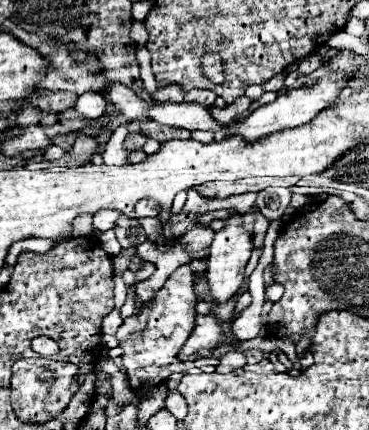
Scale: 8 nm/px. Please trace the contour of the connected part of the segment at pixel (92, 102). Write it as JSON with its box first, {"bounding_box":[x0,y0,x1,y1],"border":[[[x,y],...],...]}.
{"bounding_box":[75,91,107,121],"border":[[[85,91],[83,95],[79,95],[75,109],[89,121],[97,121],[107,111],[107,101],[99,91]]]}

